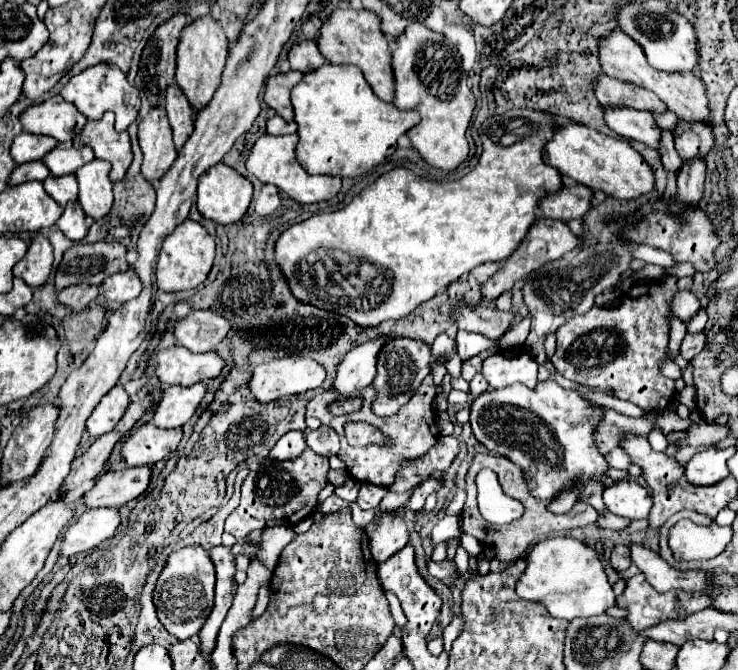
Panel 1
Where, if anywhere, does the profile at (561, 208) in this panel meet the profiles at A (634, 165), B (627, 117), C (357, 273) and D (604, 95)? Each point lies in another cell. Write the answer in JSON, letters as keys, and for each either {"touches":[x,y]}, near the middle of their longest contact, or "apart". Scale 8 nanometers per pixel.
{"A":{"touches":[585,185]},"B":"apart","C":{"touches":[550,194]},"D":"apart"}

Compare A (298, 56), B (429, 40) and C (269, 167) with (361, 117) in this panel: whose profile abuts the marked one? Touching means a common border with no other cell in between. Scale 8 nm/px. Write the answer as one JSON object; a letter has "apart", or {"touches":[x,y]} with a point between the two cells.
{"A":{"touches":[315,69]},"B":{"touches":[409,110]},"C":{"touches":[305,169]}}

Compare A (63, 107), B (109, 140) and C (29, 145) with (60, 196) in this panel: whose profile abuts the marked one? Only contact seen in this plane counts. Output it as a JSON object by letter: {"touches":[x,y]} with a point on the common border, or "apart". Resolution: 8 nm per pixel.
{"A":"apart","B":"apart","C":"apart"}

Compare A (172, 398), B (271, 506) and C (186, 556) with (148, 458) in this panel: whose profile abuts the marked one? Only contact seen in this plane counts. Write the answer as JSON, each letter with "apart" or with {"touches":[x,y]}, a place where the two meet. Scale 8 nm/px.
{"A":{"touches":[164,427]},"B":"apart","C":"apart"}

